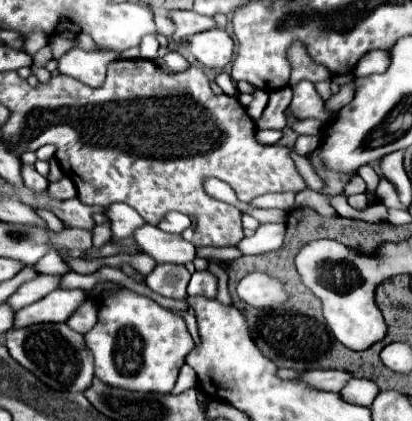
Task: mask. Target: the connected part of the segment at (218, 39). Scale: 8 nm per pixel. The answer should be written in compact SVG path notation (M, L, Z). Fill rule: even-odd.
M221 28L199 32L191 38L191 54L209 68L225 68L233 60L235 42Z

